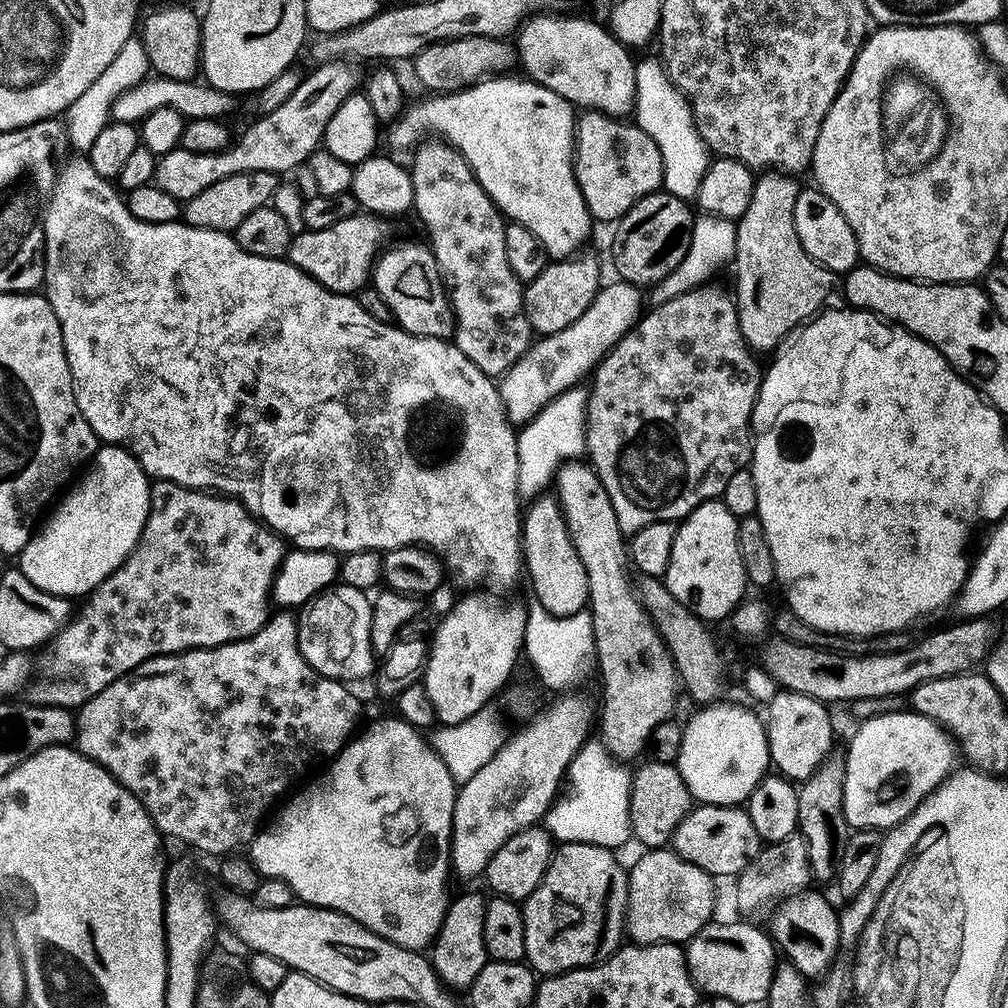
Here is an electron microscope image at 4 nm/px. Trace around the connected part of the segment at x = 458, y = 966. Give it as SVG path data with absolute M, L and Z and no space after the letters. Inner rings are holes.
M464 892L449 903L442 918L442 926L430 945L430 961L441 982L451 990L471 989L473 982L482 974L482 966L489 962L486 938L482 938L486 926L488 900L480 892Z

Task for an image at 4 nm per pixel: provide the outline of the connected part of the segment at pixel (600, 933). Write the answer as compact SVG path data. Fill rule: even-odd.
M561 843L552 853L542 882L522 901L526 922L526 954L524 960L541 977L561 976L575 968L588 968L608 959L621 947L626 936L628 918L628 872L620 865L615 851L597 844Z

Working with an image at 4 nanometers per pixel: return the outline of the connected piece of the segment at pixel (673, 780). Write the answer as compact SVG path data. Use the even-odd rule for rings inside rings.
M652 760L640 769L632 772L632 789L630 790L630 826L632 836L640 839L645 849L663 848L671 845L674 830L678 822L692 811L694 801L692 792L686 786L679 768L675 763L664 760Z

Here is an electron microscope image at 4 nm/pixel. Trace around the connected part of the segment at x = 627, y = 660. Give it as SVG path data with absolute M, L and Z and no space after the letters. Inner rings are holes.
M575 459L567 461L560 465L554 473L554 486L556 484L556 490L554 490L554 497L557 503L560 504L560 510L565 518L565 525L569 530L569 538L573 542L573 546L578 552L578 556L582 560L586 570L586 578L589 579L589 596L587 607L592 613L592 625L594 626L594 642L596 643L596 655L594 657L595 663L600 664L600 680L604 683L604 705L599 705L598 708L598 733L599 739L606 746L606 750L610 755L615 756L617 760L621 762L629 762L644 747L648 744L648 739L652 736L652 731L671 714L676 708L676 688L678 692L678 677L676 675L676 664L672 661L672 656L668 652L668 647L664 644L664 639L660 636L660 630L657 628L656 623L653 622L647 609L644 608L643 602L640 601L640 595L636 592L636 585L633 577L628 577L630 573L630 552L626 547L625 535L620 531L618 526L618 518L614 514L614 506L610 506L610 494L606 494L606 486L602 486L602 482L598 478L596 469L592 467L591 463L583 462L581 459Z

